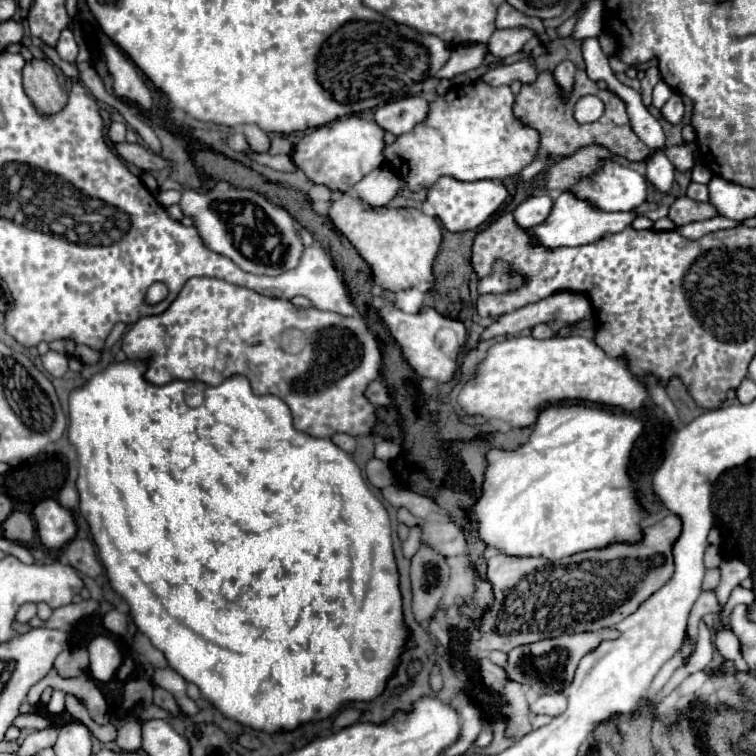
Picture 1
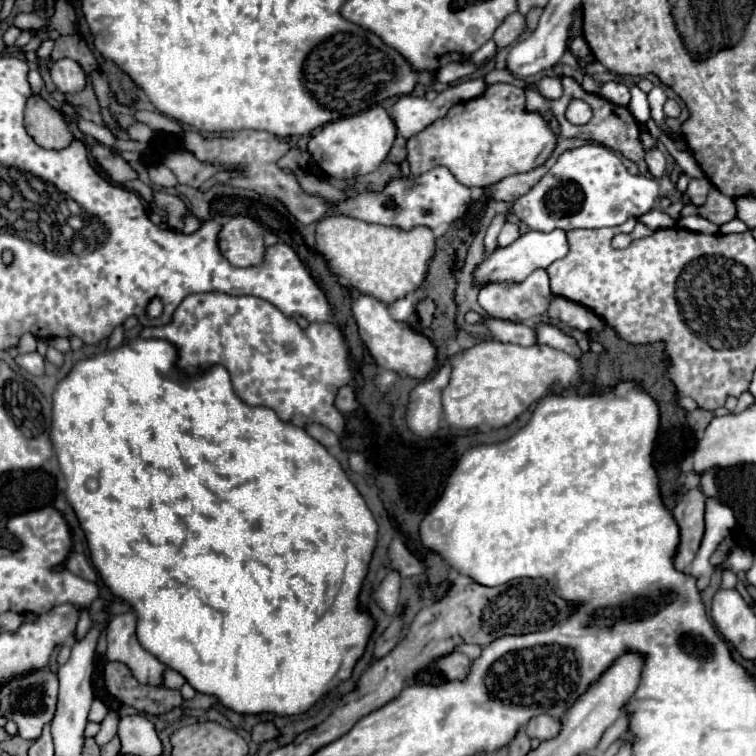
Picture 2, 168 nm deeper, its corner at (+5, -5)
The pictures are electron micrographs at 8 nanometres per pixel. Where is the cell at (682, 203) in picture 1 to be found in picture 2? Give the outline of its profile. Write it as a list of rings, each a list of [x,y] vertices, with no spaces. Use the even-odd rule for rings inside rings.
[[[711,188],[709,200],[703,206],[695,206],[695,204],[683,206],[681,218],[685,218],[685,216],[701,216],[701,218],[707,218],[709,222],[721,226],[735,218],[735,204],[733,204],[733,198],[723,196],[717,188]]]

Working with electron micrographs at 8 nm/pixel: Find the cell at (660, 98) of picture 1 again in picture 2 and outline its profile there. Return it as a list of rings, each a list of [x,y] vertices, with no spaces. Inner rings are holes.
[[[655,86],[655,88],[647,94],[647,100],[649,100],[649,108],[651,108],[651,118],[655,120],[655,124],[657,124],[671,140],[677,138],[677,136],[671,132],[671,128],[667,126],[667,122],[665,122],[665,114],[663,114],[663,104],[665,104],[665,100],[667,100],[665,92]]]

